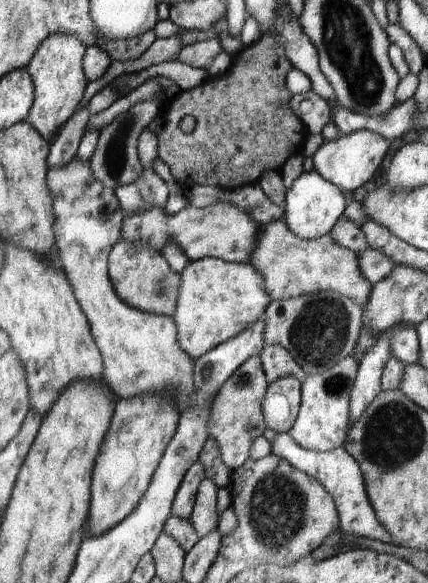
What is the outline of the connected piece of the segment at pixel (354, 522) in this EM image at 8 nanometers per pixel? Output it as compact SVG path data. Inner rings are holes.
M278 432L271 443L271 451L276 457L280 457L290 465L296 467L306 475L313 477L332 496L336 506L340 531L350 533L354 537L366 537L382 543L392 544L392 537L380 523L374 509L370 507L370 501L366 497L366 487L363 486L362 471L360 466L343 447L336 447L332 451L316 451L300 447L288 432Z

